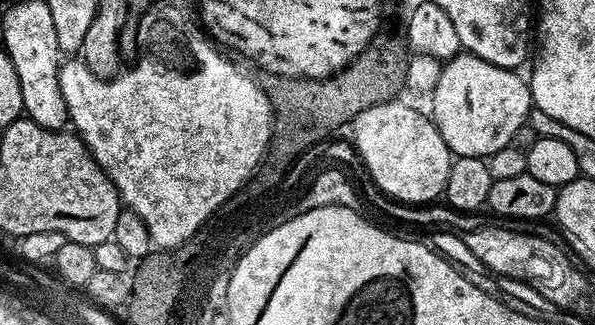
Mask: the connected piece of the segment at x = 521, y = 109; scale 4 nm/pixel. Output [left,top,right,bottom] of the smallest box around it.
[429,52,533,158]

